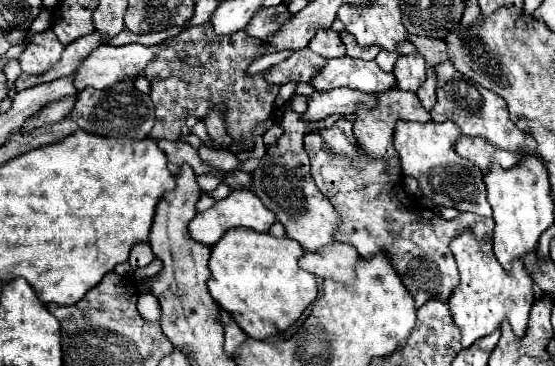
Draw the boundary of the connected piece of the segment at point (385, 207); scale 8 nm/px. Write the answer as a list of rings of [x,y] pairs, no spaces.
[[[319,133],[305,135],[305,151],[311,159],[315,185],[333,203],[341,217],[337,241],[353,245],[363,259],[371,259],[375,253],[387,253],[417,309],[429,299],[449,301],[453,289],[459,285],[459,271],[449,243],[465,229],[471,229],[479,243],[491,241],[495,221],[473,213],[461,213],[447,221],[431,209],[419,209],[419,203],[407,197],[401,185],[403,175],[399,161],[369,161],[361,149],[359,161],[347,161],[345,157],[329,153]]]

